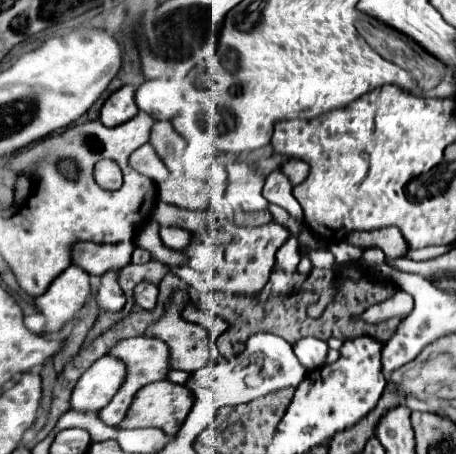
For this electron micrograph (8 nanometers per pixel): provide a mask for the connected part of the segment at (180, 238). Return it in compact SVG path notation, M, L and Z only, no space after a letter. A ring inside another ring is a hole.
M164 226L164 228L160 228L160 238L162 238L164 246L174 248L174 250L184 250L190 244L192 234L188 230L182 230L176 226Z

